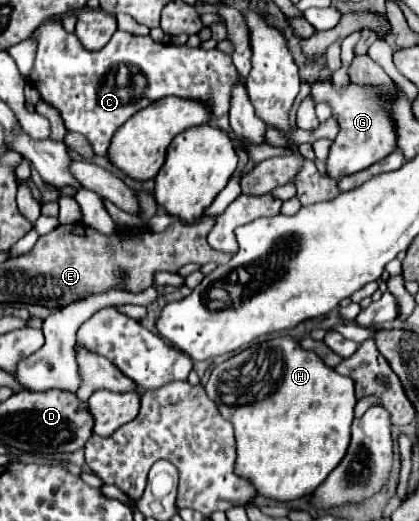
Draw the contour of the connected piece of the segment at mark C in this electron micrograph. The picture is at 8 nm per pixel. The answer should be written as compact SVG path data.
M60 18L44 20L34 30L34 38L36 38L36 60L28 74L28 82L32 82L32 86L40 92L44 102L60 110L68 130L80 132L90 140L94 154L98 156L106 156L114 132L132 114L136 114L138 110L146 108L148 104L164 96L174 94L180 98L194 98L194 100L206 102L212 106L214 118L230 110L230 92L238 80L238 72L232 64L232 58L220 50L202 50L202 48L192 48L188 44L184 46L160 44L160 42L154 42L150 36L134 36L130 32L118 30L102 50L92 52L80 44L76 34L68 34L62 28Z

